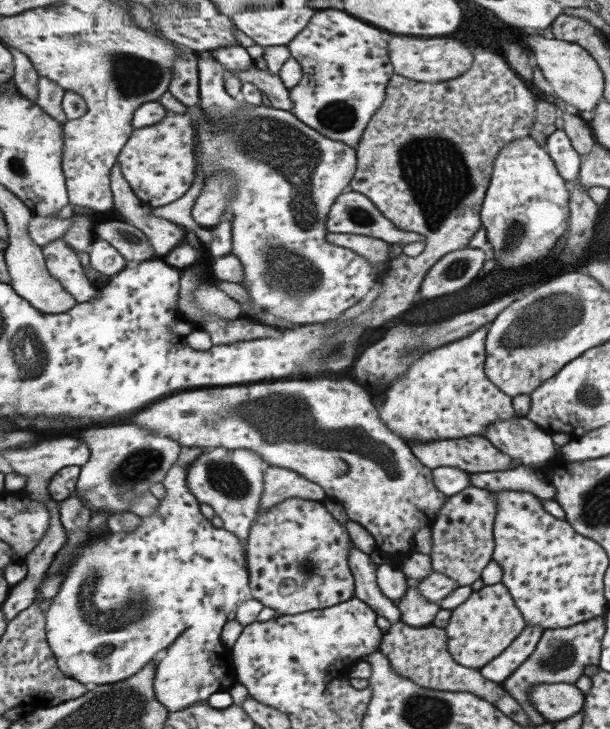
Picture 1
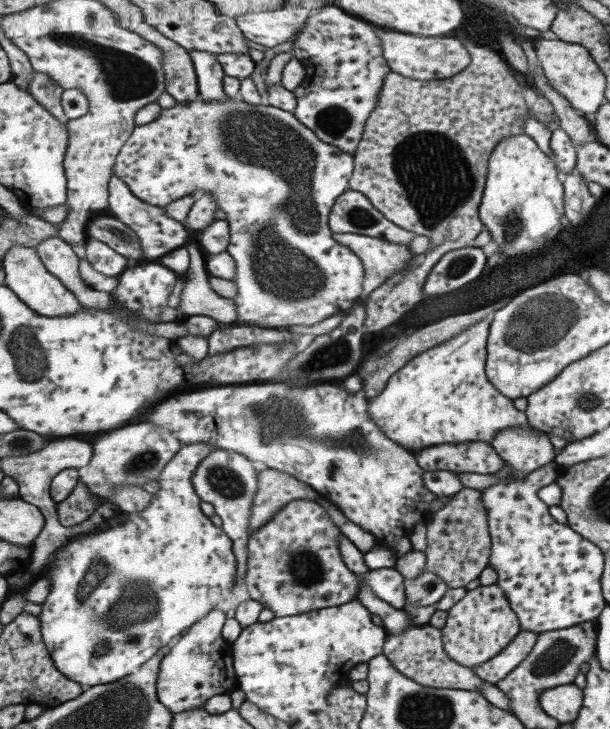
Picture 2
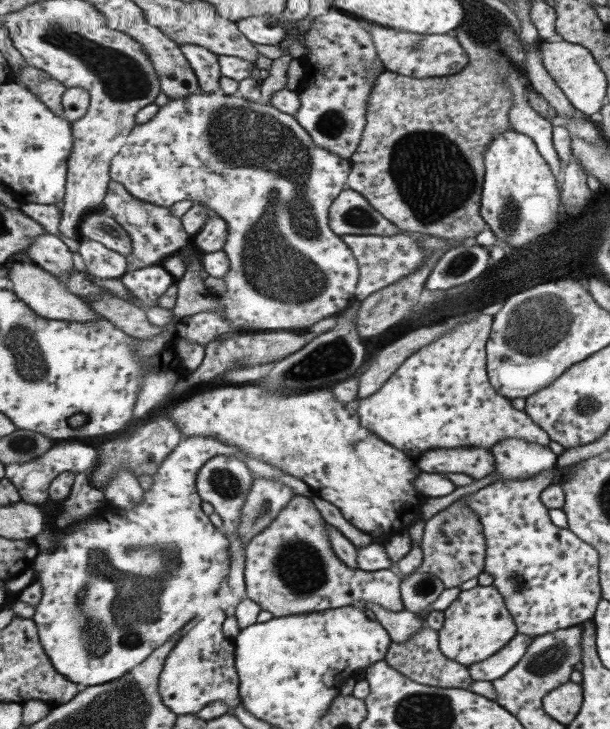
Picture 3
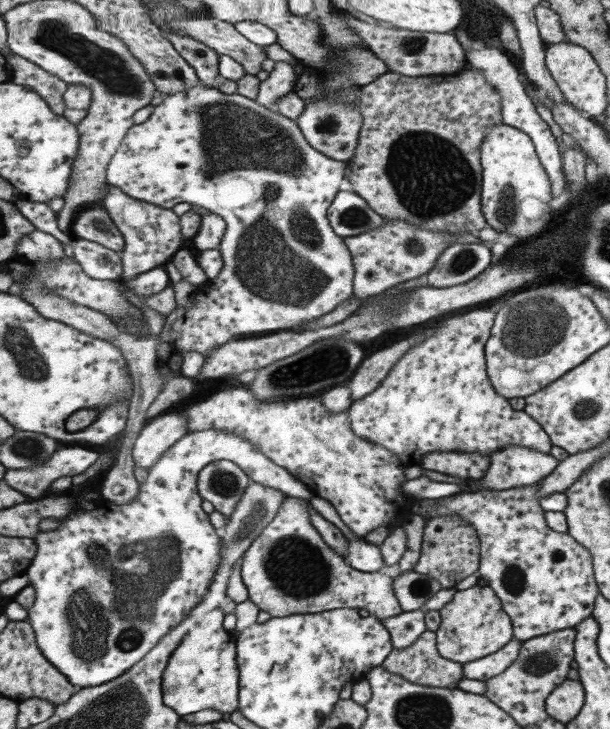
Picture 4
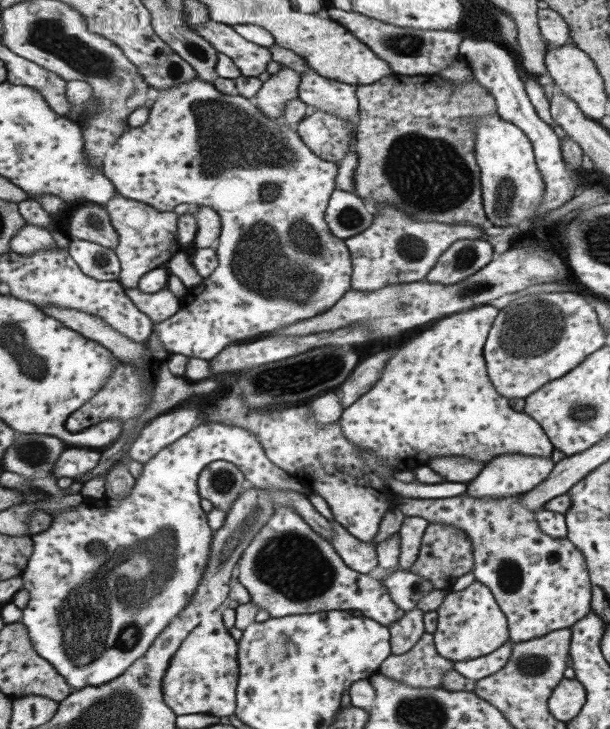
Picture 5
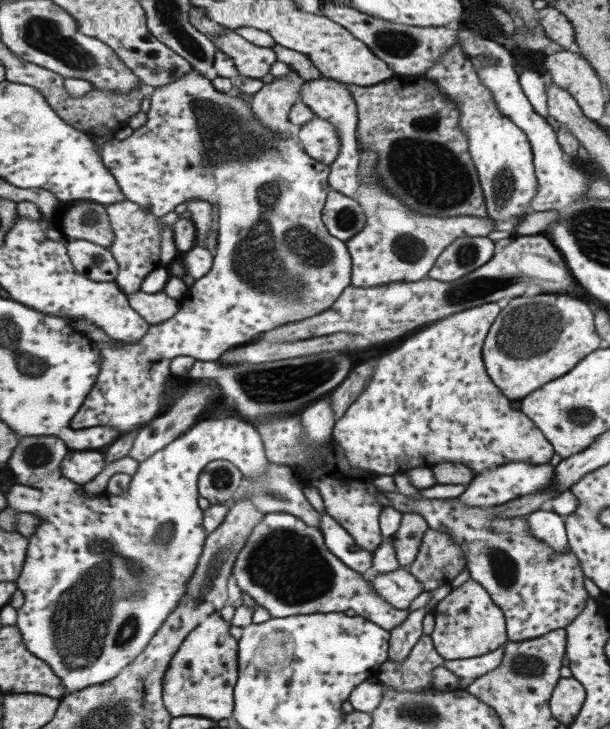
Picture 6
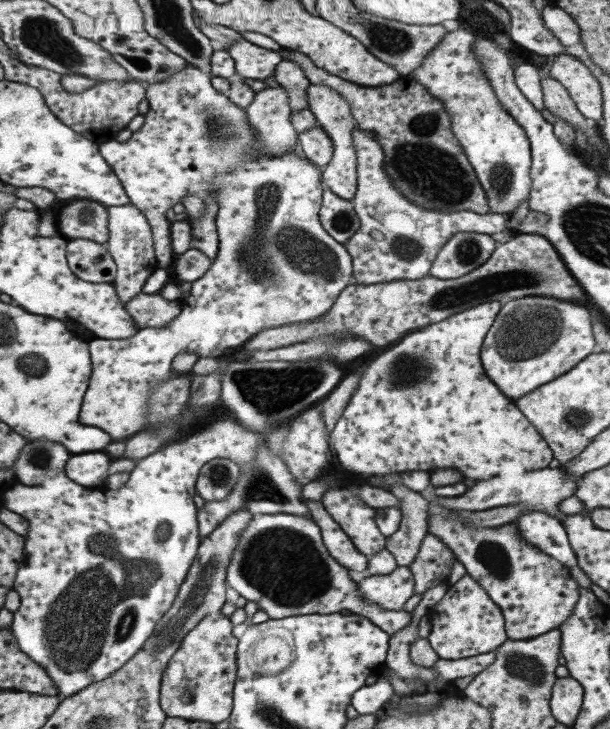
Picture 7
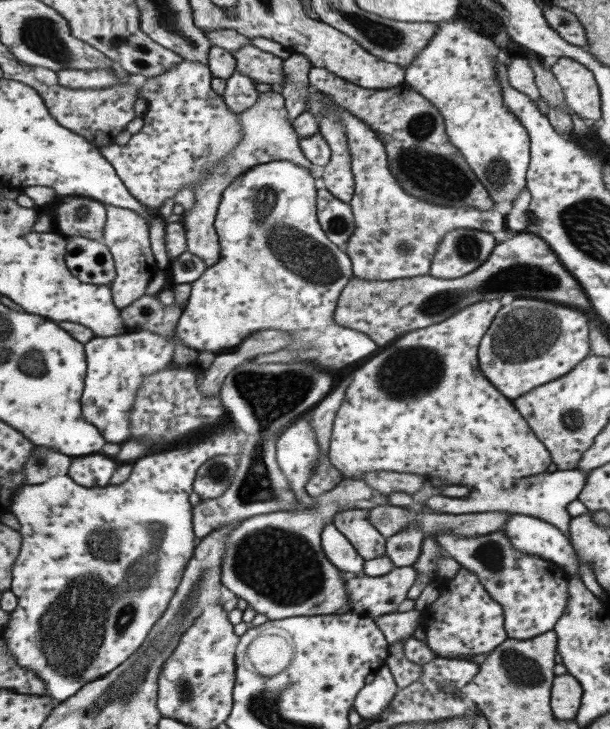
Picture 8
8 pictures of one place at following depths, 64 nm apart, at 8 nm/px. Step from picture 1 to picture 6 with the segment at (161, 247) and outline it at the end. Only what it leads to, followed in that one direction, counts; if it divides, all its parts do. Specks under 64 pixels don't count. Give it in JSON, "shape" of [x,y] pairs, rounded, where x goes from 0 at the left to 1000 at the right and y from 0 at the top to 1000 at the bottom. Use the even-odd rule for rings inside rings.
{"shape":[[[208,272],[202,277],[175,281],[175,285],[190,320],[182,339],[184,348],[197,362],[197,373],[189,387],[211,407],[211,403],[233,399],[241,379],[264,366],[264,317],[284,316],[297,295],[284,289],[270,294],[267,299],[257,299],[244,285]]]}

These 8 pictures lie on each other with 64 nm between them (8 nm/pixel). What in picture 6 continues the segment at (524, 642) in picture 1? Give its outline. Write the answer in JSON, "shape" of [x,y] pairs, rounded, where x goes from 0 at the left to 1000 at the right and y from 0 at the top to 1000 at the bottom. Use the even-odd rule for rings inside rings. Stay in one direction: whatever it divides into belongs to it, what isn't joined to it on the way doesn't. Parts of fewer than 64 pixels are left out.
{"shape":[[[818,889],[813,893],[803,894],[800,898],[780,900],[779,903],[764,903],[752,905],[733,905],[730,904],[730,919],[739,919],[746,927],[759,930],[759,933],[769,931],[774,937],[785,929],[802,923],[805,918],[818,915],[821,907],[825,907],[825,898],[828,898],[828,889]]]}

